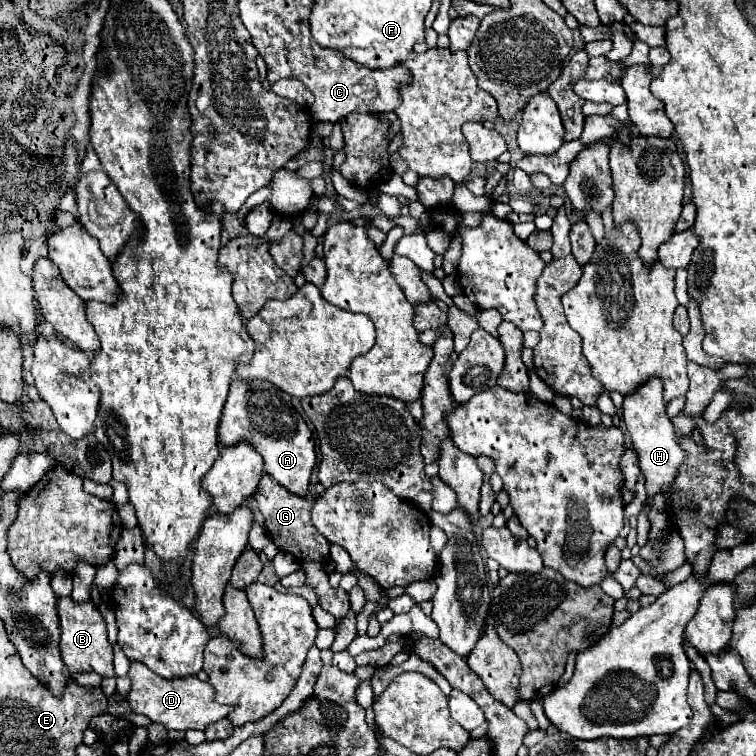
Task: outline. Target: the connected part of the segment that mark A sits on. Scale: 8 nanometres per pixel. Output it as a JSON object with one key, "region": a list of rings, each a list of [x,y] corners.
{"region":[[[232,380],[230,394],[218,428],[220,444],[232,446],[246,438],[264,458],[264,472],[298,496],[308,496],[310,476],[316,466],[316,446],[304,418],[294,410],[290,396],[270,382]]]}

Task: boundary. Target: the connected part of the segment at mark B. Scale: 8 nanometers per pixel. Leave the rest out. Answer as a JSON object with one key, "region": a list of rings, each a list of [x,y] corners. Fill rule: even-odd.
{"region":[[[60,598],[58,614],[60,614],[60,626],[62,626],[60,652],[68,670],[70,672],[96,672],[102,678],[116,678],[112,644],[108,642],[108,636],[106,636],[106,622],[96,610],[96,606],[92,602],[78,604],[72,598]]]}

